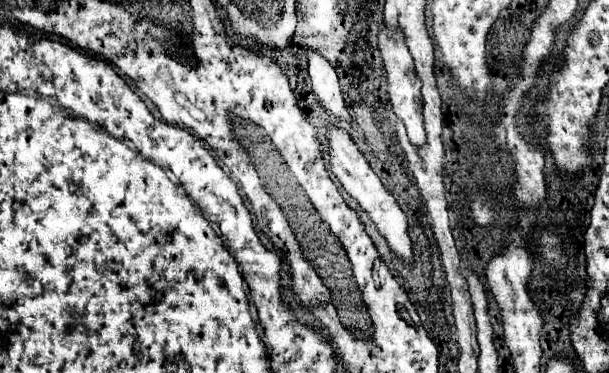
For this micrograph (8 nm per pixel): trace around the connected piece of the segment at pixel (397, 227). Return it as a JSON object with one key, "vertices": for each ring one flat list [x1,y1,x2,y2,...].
{"vertices":[[329,126,327,138,329,138,329,144,331,144,331,152,329,152,331,160,329,162,331,162,333,174,343,184,343,188,357,200,357,204,367,212,371,222,377,226,379,234,387,240,391,252,395,252,403,260,403,264,411,266,411,262,413,262,413,242,411,242,409,232,407,232,407,216,405,216,405,212,399,208,395,198,383,188,381,180,371,170,371,166,367,164,367,160,357,150,357,146,353,144,353,140,349,138,349,134,345,130]]}

